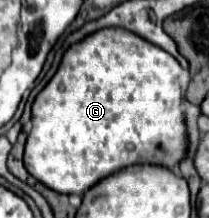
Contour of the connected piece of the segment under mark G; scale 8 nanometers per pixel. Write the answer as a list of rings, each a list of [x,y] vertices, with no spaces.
[[[106,27],[106,29],[86,35],[80,43],[74,43],[72,47],[68,47],[56,75],[48,81],[48,85],[34,99],[32,131],[30,131],[30,135],[26,139],[26,147],[24,147],[24,167],[28,169],[28,173],[32,173],[32,177],[36,177],[46,187],[50,187],[58,193],[68,193],[68,195],[70,193],[82,195],[86,189],[96,185],[100,179],[108,177],[110,173],[114,173],[122,167],[134,165],[134,163],[152,163],[152,165],[162,165],[162,167],[172,169],[186,155],[186,125],[184,125],[184,115],[182,115],[182,91],[180,91],[180,81],[178,81],[180,71],[182,71],[182,67],[170,53],[166,53],[164,49],[152,45],[150,41],[144,41],[140,35],[126,31],[122,27]]]

